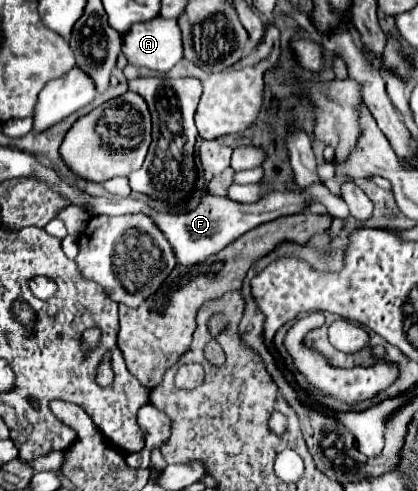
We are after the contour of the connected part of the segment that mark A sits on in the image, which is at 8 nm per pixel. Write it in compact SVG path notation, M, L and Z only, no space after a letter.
M156 16L154 20L134 24L124 34L122 54L132 66L168 72L182 60L182 40L176 20Z

